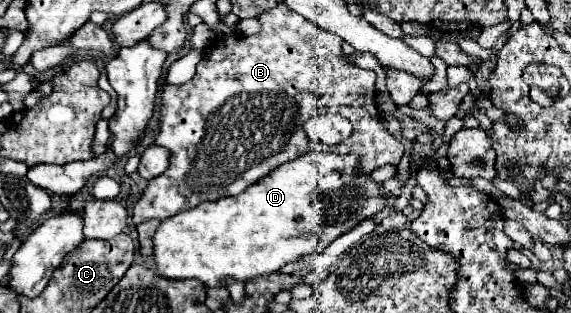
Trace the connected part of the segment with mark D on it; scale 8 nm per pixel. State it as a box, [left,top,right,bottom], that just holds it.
[154,151,390,287]

